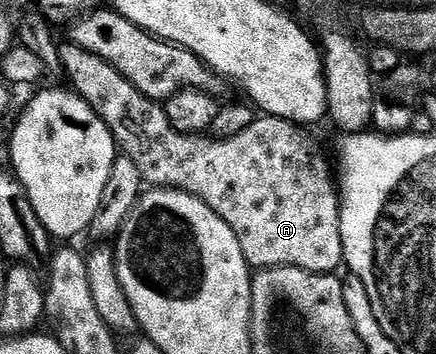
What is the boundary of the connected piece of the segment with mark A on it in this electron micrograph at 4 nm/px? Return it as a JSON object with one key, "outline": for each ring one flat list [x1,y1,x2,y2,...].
{"outline":[[69,41,63,42,58,51,64,75,70,78,69,86,78,92,81,99,88,101,92,109,96,109,104,125,108,125,114,134,114,142,121,154,132,157,143,180,151,188,172,187,204,201,204,205,208,205,208,209,212,209,212,213,216,213,230,226,232,233,236,233,236,241,240,241,240,249,251,268,299,267,305,271,329,274,343,264,345,255,339,223,341,202,335,180,334,183,332,181,334,175,317,145,302,132,305,130,299,124,258,117,248,125,248,129,244,129,244,133,236,133,236,137,216,139,205,134,185,135,170,124,166,108,159,100,140,93,140,89,136,89,136,85,132,85,132,81,125,79,115,67,108,65,104,57,88,49,80,49,80,45]]}

